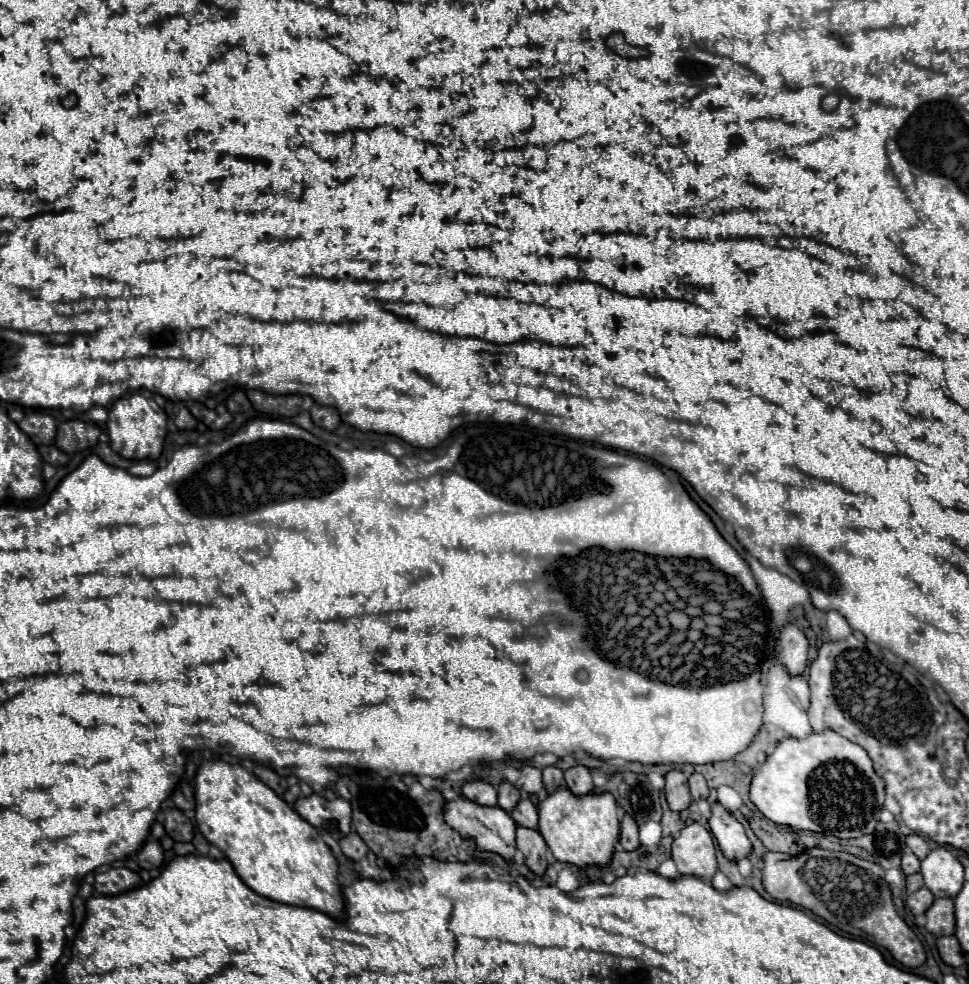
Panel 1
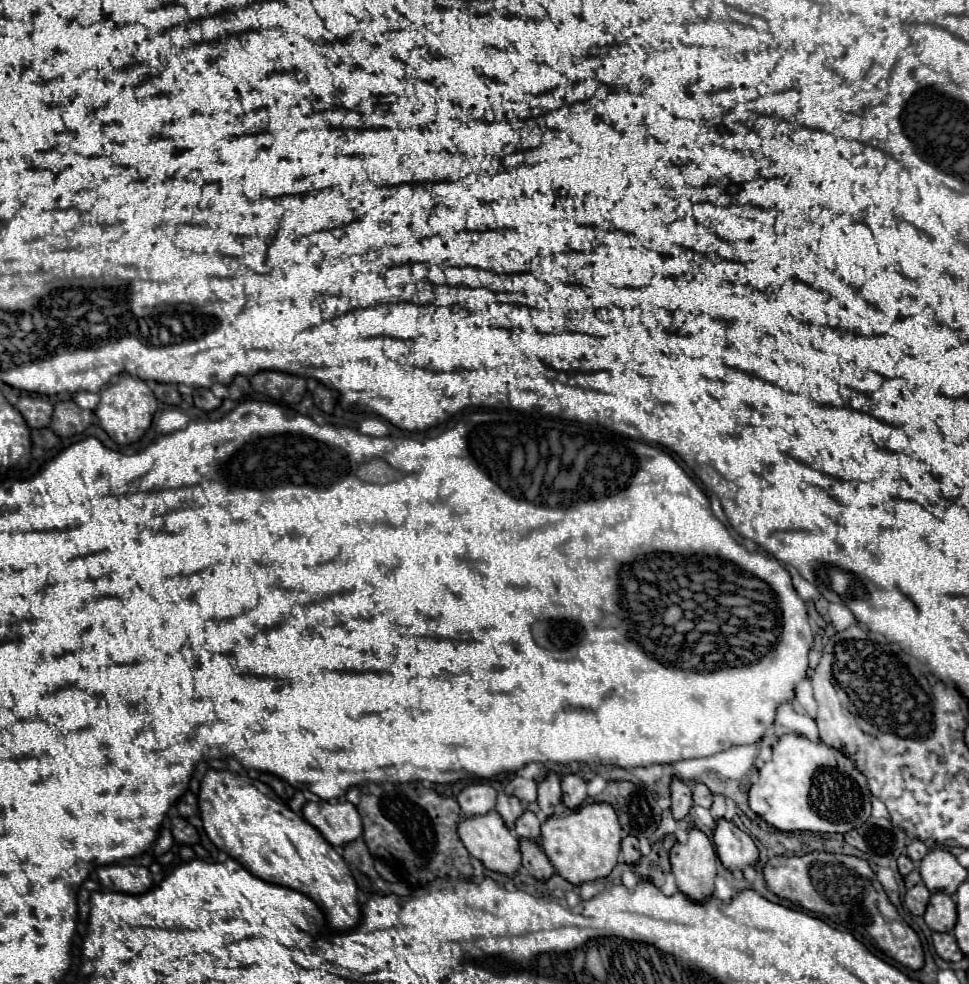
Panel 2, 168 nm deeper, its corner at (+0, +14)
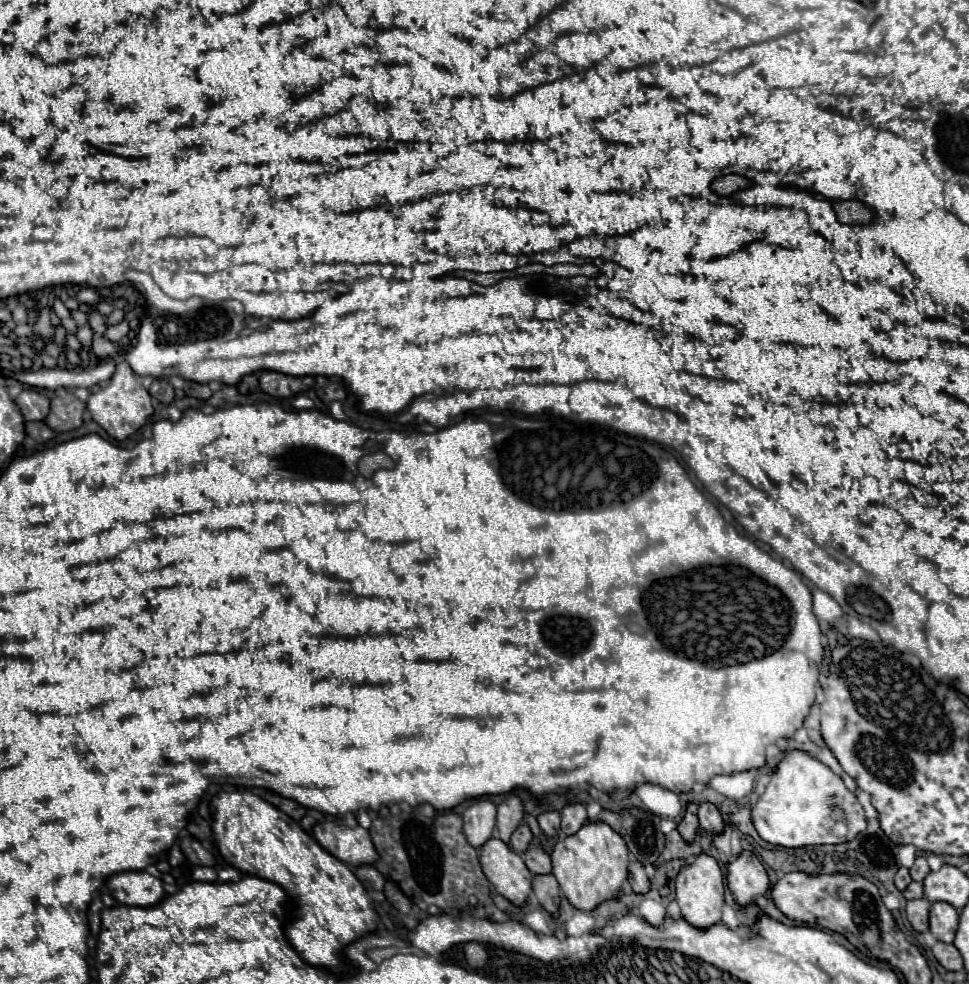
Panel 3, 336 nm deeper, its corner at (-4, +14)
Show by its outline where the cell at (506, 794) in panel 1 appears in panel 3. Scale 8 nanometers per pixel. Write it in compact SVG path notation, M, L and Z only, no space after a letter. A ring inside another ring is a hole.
M522 822L522 824L518 826L518 830L514 830L514 834L512 834L512 838L510 838L510 846L512 846L516 852L524 852L524 850L528 848L530 840L532 840L532 832L530 832L528 824Z

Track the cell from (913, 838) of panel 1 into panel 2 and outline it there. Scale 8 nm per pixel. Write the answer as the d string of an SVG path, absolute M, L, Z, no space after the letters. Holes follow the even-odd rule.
M912 840L912 844L910 844L908 850L906 850L906 856L908 856L912 862L916 862L916 864L918 864L926 854L928 854L926 844L924 844L924 842L918 842L918 840Z

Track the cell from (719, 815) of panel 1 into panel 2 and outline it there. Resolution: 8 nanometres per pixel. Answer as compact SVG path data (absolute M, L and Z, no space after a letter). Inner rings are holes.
M728 820L716 822L714 844L720 862L730 872L744 872L748 866L758 864L758 848L754 840Z

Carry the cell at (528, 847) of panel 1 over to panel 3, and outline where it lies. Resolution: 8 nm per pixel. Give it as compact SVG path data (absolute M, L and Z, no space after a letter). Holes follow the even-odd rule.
M536 874L532 880L532 890L534 890L536 900L548 912L552 912L552 916L556 916L562 894L560 894L560 886L558 886L558 880L554 878L554 874Z

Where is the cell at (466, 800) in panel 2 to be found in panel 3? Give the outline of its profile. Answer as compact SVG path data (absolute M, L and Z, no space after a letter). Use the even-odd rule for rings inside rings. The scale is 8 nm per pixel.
M480 798L466 808L462 818L464 818L464 834L468 842L474 848L480 848L494 834L496 804L486 798Z

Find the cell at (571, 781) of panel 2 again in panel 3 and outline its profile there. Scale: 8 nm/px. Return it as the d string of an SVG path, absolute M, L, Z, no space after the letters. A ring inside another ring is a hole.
M572 802L560 810L562 816L562 834L574 834L586 822L586 804Z

